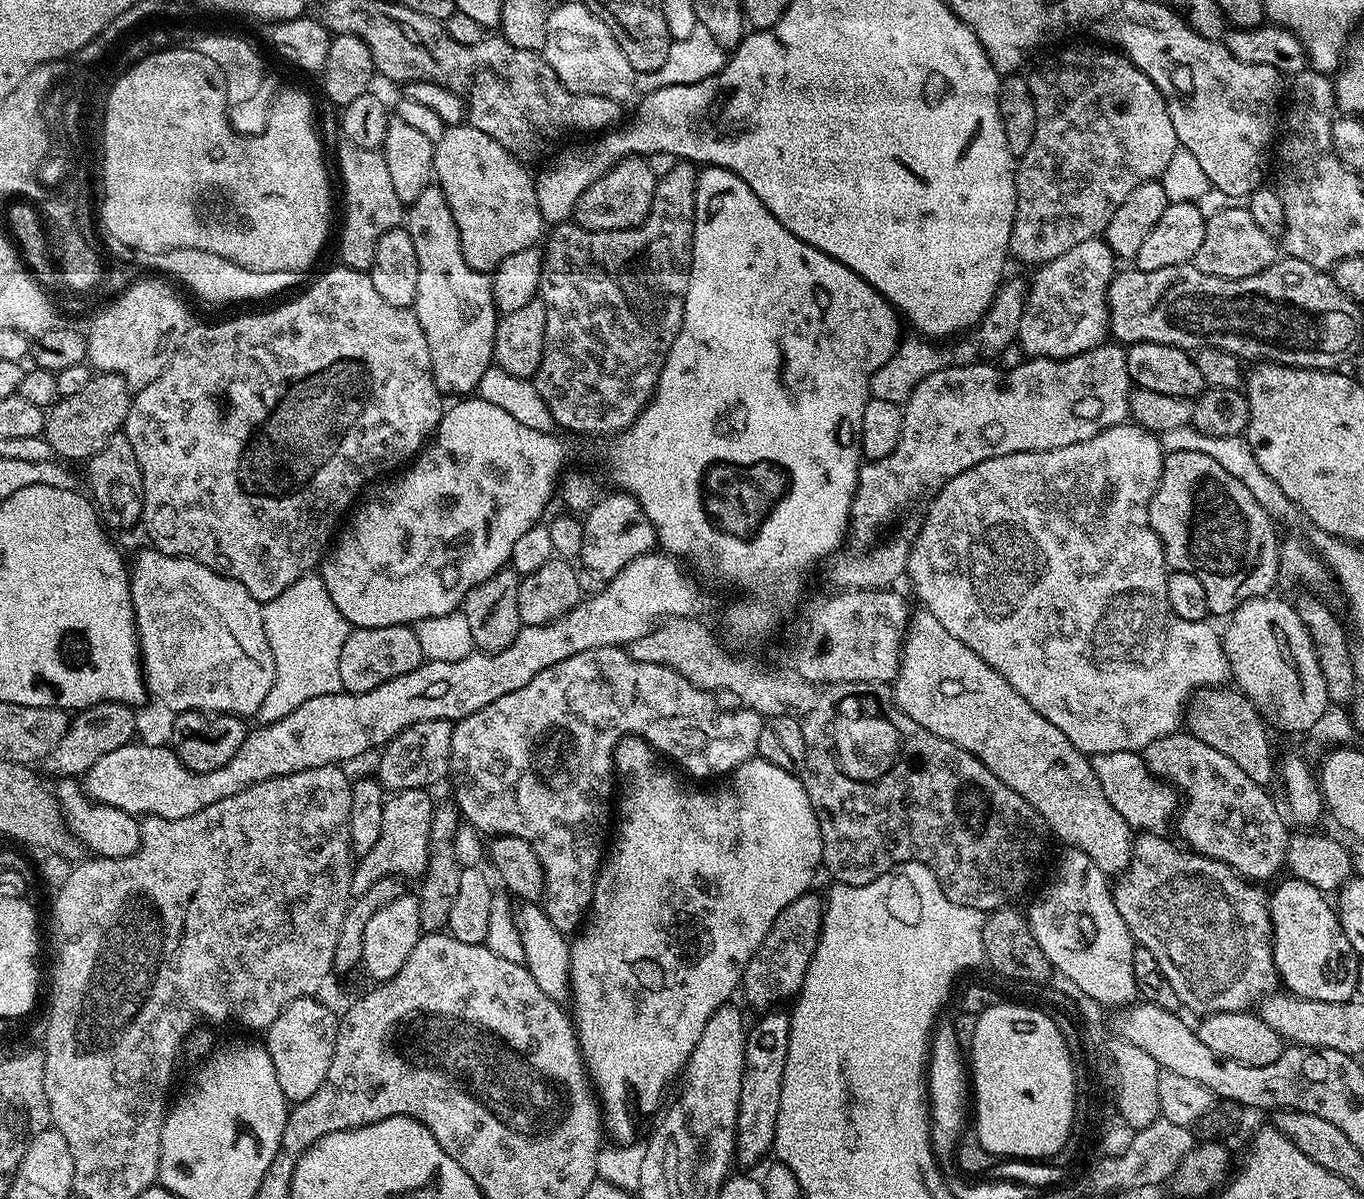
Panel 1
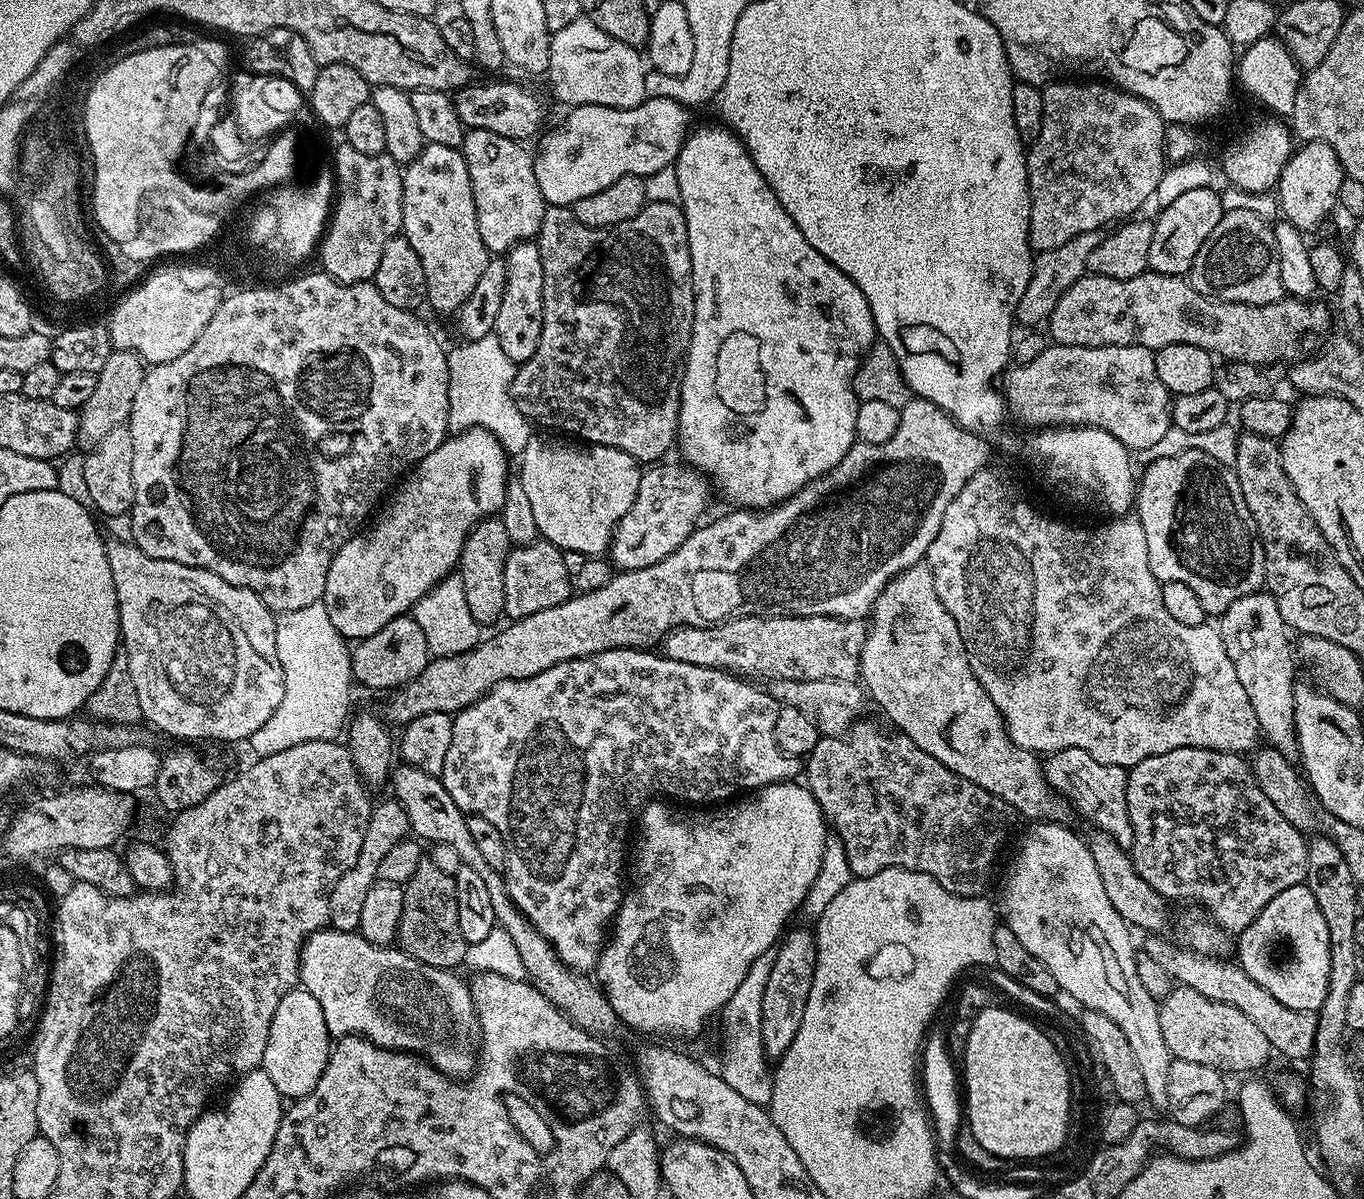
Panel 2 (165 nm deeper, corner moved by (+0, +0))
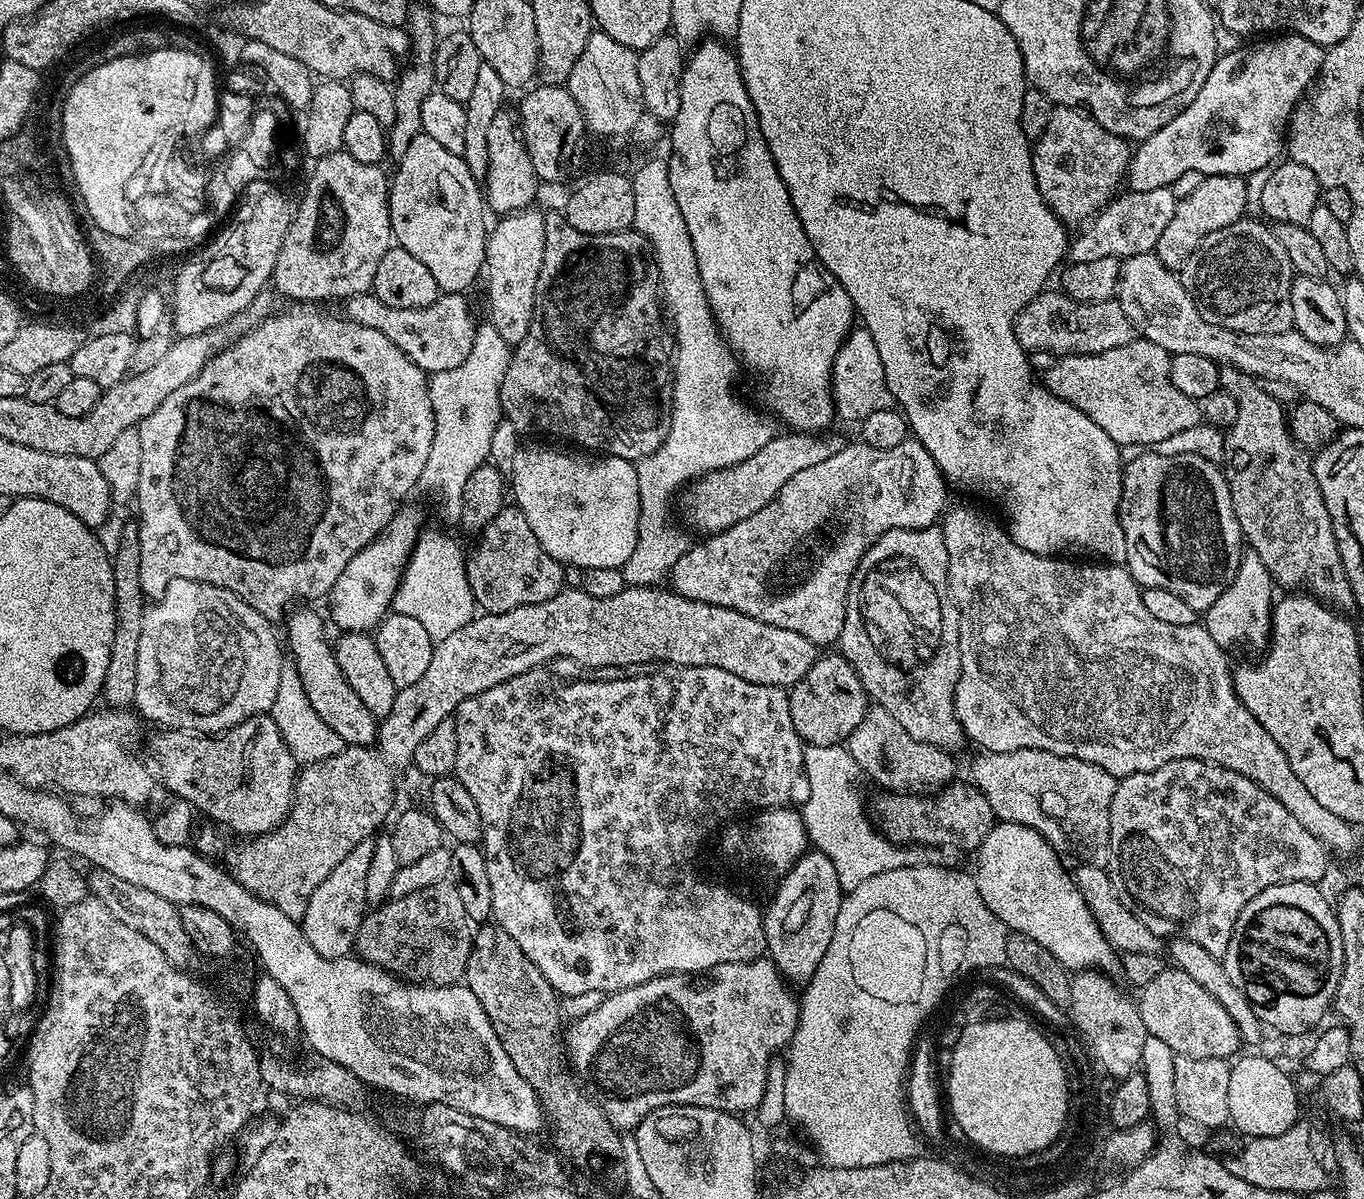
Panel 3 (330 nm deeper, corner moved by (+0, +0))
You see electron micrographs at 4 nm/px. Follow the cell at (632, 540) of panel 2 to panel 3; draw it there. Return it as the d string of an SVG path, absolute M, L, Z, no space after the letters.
M795 430L787 434L789 436L773 435L772 440L766 442L762 450L758 450L758 454L738 462L733 468L722 468L719 472L707 472L705 476L697 476L691 481L678 496L678 508L680 504L680 512L684 515L685 520L683 523L689 529L697 528L700 532L708 531L704 532L708 534L725 532L730 526L750 518L750 514L758 514L758 510L762 510L762 506L769 504L778 494L778 490L782 490L782 486L786 486L786 482L790 482L790 478L798 474L798 470L807 470L809 466L818 466L818 462L826 462L826 458L838 454L838 450L842 450L845 446L843 439L839 440L836 436L824 436L828 434L813 434Z

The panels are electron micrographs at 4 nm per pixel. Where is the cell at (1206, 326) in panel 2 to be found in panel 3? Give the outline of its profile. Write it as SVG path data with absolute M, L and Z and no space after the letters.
M1045 290L1033 298L1016 315L1014 334L1027 353L1050 350L1056 357L1102 354L1102 350L1114 350L1137 339L1130 318L1122 310L1120 301L1113 298L1102 302L1080 304L1071 300L1065 292Z

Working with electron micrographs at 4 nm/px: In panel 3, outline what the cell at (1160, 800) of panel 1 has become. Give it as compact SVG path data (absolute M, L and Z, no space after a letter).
M1023 748L1013 752L986 752L972 760L971 783L990 802L997 821L1005 820L1038 830L1060 850L1069 840L1076 847L1076 852L1084 862L1092 862L1096 855L1103 853L1108 846L1108 827L1110 826L1110 802L1114 802L1114 790L1118 780L1106 770L1090 762L1082 762L1073 756L1059 756L1050 750Z

